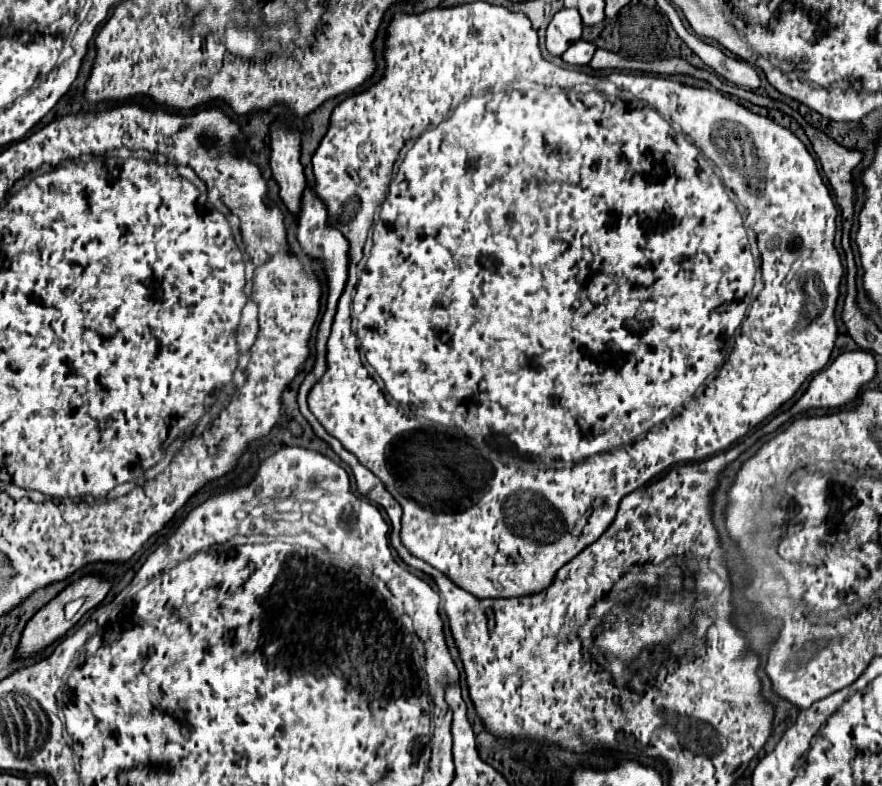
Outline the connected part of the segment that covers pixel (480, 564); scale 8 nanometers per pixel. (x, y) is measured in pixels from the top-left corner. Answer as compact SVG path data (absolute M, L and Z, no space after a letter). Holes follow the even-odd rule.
M475 1L475 3L465 3L465 5L457 5L457 7L445 7L445 9L441 9L441 7L437 7L437 9L431 9L431 11L425 11L425 13L397 13L397 15L395 15L395 17L393 17L393 21L391 21L391 25L389 25L389 29L387 29L387 49L385 49L385 61L387 61L387 69L385 69L385 77L383 77L383 79L381 79L381 81L379 81L379 83L375 83L375 85L373 85L373 87L369 87L369 89L365 89L365 91L361 91L361 93L357 93L357 95L353 95L353 97L347 97L347 99L345 99L345 101L343 101L343 103L339 103L339 105L337 105L337 107L335 107L335 111L333 111L333 115L331 115L331 125L329 125L329 131L327 131L327 135L325 135L325 137L323 137L323 139L321 139L321 143L319 143L319 147L317 147L317 151L315 151L315 155L313 155L313 171L315 171L315 193L317 193L317 195L319 195L319 199L323 199L323 203L325 203L325 207L327 207L327 213L329 213L329 227L333 227L333 229L339 229L339 231L341 231L341 233L343 233L343 235L345 235L345 239L347 239L347 241L349 241L349 267L348 267L348 280L347 280L347 283L346 283L346 286L345 286L345 288L344 288L344 291L343 291L343 293L342 293L342 295L341 295L341 297L340 297L340 299L339 299L339 301L338 301L338 305L337 305L337 310L336 310L336 314L335 314L335 317L334 317L334 321L333 321L333 331L331 331L331 335L329 335L329 341L327 341L327 371L325 371L325 375L323 375L323 377L321 377L321 379L319 379L319 381L317 381L317 383L315 383L315 385L313 385L313 389L311 389L311 393L309 393L309 397L307 397L307 403L309 403L309 409L311 409L311 413L313 413L313 415L315 415L315 417L317 417L317 421L319 421L319 423L321 423L321 425L323 425L323 427L325 427L325 429L327 429L327 433L329 433L329 435L333 435L333 437L335 437L335 439L339 439L339 441L341 441L341 445L343 445L343 447L345 447L345 449L347 449L347 451L351 451L351 453L353 453L353 455L355 455L355 457L357 457L357 459L359 459L359 461L361 461L361 463L363 463L363 465L365 465L365 467L367 467L367 469L369 469L369 471L371 471L371 473L375 473L375 475L377 475L377 477L379 477L379 479L381 479L381 481L383 481L383 485L385 485L385 487L387 487L387 489L389 489L389 493L391 493L391 495L393 495L393 497L395 497L395 499L397 499L397 503L399 503L399 505L401 505L401 509L403 509L403 517L401 517L401 543L403 543L403 545L405 545L405 547L407 547L407 551L409 551L409 553L411 553L411 555L415 555L415 557L419 557L419 559L423 559L423 561L425 561L425 563L429 563L429 565L433 565L433 567L435 567L435 569L439 569L439 571L441 571L441 573L443 573L443 575L447 575L447 577L449 577L449 579L451 579L451 581L453 581L453 583L455 583L455 585L457 585L457 587L461 587L461 589L465 589L465 591L469 591L469 593L473 593L473 595L475 595L475 597L479 597L479 599L485 599L485 597L517 597L517 595L529 595L529 593L537 593L537 591L541 591L541 589L545 589L545 587L547 587L547 585L549 585L549 583L551 583L551 581L553 581L553 575L555 575L555 573L557 573L557 569L559 569L559 567L563 567L563 565L565 565L565 563L567 563L567 561L571 561L571 559L573 559L573 557L575 557L575 555L577 555L577 553L579 553L579 551L583 551L583 549L585 549L585 547L587 547L587 545L591 545L591 543L593 543L593 541L597 541L597 539L599 539L599 537L601 537L601 533L603 533L603 531L605 531L605 529L607 529L607 527L609 527L609 525L611 525L611 521L613 521L613 517L615 517L615 513L617 513L617 507L619 507L619 501L621 501L621 499L623 499L623 497L625 497L625 495L629 495L629 493L631 493L631 491L635 491L635 489L639 489L639 487L643 487L643 485L645 485L645 483L649 483L649 481L651 481L651 479L655 479L655 477L657 477L657 475L661 475L661 473L663 473L663 471L667 471L667 469L669 469L669 467L675 467L675 465L681 465L681 463L697 463L697 461L703 461L703 459L709 459L709 457L713 457L713 455L717 455L717 453L719 453L719 451L725 451L725 449L729 449L729 447L731 447L731 445L733 445L733 443L735 443L735 441L739 441L739 439L741 439L741 437L745 437L745 435L747 435L747 433L749 433L749 431L753 431L753 429L755 429L755 427L757 427L757 425L761 425L761 423L765 423L765 421L767 421L767 419L769 419L769 417L771 417L771 415L773 415L773 413L775 413L775 411L777 411L777 409L779 409L779 407L781 407L781 405L783 405L783 403L787 403L787 401L789 401L789 399L791 399L791 397L793 397L793 395L795 395L795 393L797 393L797 391L799 391L799 387L801 387L801 385L803 385L803 383L805 383L805 379L807 379L807 377L811 377L811 375L815 375L815 373L819 373L819 371L821 371L821 369L825 369L825 365L827 365L827 363L829 363L829 357L831 357L831 351L833 351L833 347L835 347L835 341L837 341L837 335L839 335L839 327L837 327L837 321L835 321L835 307L837 307L837 299L839 299L839 289L841 289L841 277L843 277L843 273L845 273L845 271L843 271L843 265L841 265L841 257L839 257L839 253L837 253L837 249L835 249L835 245L833 245L833 241L835 241L835 231L837 231L837 221L835 221L835 219L837 219L837 209L835 209L835 205L833 205L833 199L831 199L831 195L829 195L829 189L827 189L827 185L825 185L825 183L823 183L823 179L821 179L821 175L819 175L819 171L817 171L817 165L815 165L815 161L813 161L813 157L811 157L811 155L809 155L809 151L807 151L807 149L805 149L805 145L803 145L803 143L801 143L801 141L799 141L799 139L797 139L797 137L795 137L795 135L793 135L793 133L791 133L791 131L789 131L789 129L785 129L785 127L781 127L781 125L777 125L777 123L775 123L775 121L771 121L771 119L769 119L769 117L763 117L763 115L757 115L757 113L753 113L753 111L749 111L749 109L747 109L747 107L745 107L745 105L741 105L741 103L737 103L737 101L733 101L733 99L731 99L731 97L727 97L727 95L723 95L723 93L719 93L719 91L717 91L717 89L701 89L701 87L691 87L691 85L685 85L685 83L679 83L679 81L673 81L673 79L669 79L669 77L661 77L661 75L647 75L647 73L613 73L613 75L611 75L611 77L608 77L608 76L604 76L604 77L600 77L600 76L591 76L591 75L588 75L588 74L585 74L585 73L581 73L581 71L575 71L575 69L561 69L561 67L557 67L557 65L555 65L555 63L551 63L551 61L547 61L547 59L545 59L545 57L543 57L543 55L541 55L541 49L539 49L539 37L537 37L537 31L535 31L535 29L533 29L533 25L531 25L531 21L529 21L529 17L527 17L527 15L523 15L523 13L513 13L513 11L509 11L509 9L507 9L507 7L499 7L499 5L491 5L491 3L485 3L485 1ZM423 129L429 129L429 131L425 131L425 133L423 133L423 135L421 135L421 137L419 137L419 139L417 139L417 141L415 141L415 145L413 145L413 147L411 147L411 149L409 149L409 151L407 151L407 155L405 155L405 159L403 159L403 161L401 161L401 165L399 165L399 171L397 171L397 175L395 175L395 179L393 179L393 181L391 181L391 171L393 171L393 163L395 163L395 159L397 159L397 157L399 157L399 151L401 151L401 147L403 147L403 143L405 143L405 141L407 141L407 139L413 139L413 137L417 137L417 135L419 135L419 131L423 131ZM704 153L705 153L705 155L707 155L707 157L709 157L709 159L711 159L711 161L713 161L713 163L715 163L715 165L717 165L717 167L719 167L719 175L721 175L721 177L723 177L723 179L721 179L721 177L719 177L719 175L717 175L717 173L715 173L715 167L713 167L713 165L711 165L711 163L709 163L709 159L705 159L705 155L704 155ZM725 187L727 187L727 189L731 189L731 191L733 191L733 193L735 193L735 203L733 203L733 201L731 201L731 199L729 199L729 195L727 195L727 191L725 191ZM379 203L381 203L381 213L379 213L379 221L377 221L377 225L375 225L375 229L373 229L373 249L371 249L371 255L369 255L369 259L367 259L367 263L365 263L365 269L363 269L363 273L361 273L361 277L359 277L359 274L358 274L358 263L359 263L359 262L360 262L360 261L361 261L361 259L362 259L362 257L363 257L363 255L364 255L364 253L363 253L363 249L364 249L364 246L365 246L365 242L366 242L366 241L367 241L367 238L368 238L368 236L369 236L369 233L370 233L370 230L371 230L371 227L373 227L373 215L375 215L375 209L377 209L377 205L379 205ZM641 209L643 209L643 211L653 211L653 219L639 219L639 217L643 217L643 215L639 215L639 213L643 213L643 211L641 211ZM759 251L761 251L761 269L763 269L763 281L762 281L762 273L761 273L761 269L760 269L760 268L759 268L759 267L758 267L758 271L757 271L757 263L755 263L755 260L756 260L756 261L757 261L757 262L758 262L758 260L759 260L759 254L760 254L760 252L759 252ZM352 297L353 297L353 317L355 317L355 333L357 333L357 336L356 336L356 334L355 334L355 333L354 333L354 332L353 332L353 331L352 331L352 330L351 330L351 329L350 329L350 328L351 328L351 320L352 320L352 319L351 319L351 305L352 305ZM745 303L753 303L753 307L751 307L751 309L749 309L749 313L747 313L747 307L745 307ZM741 323L743 323L743 327L741 327L741 333L739 333L739 337L737 337L737 343L735 343L735 349L733 349L733 347L731 347L731 341L733 341L733 337L735 337L735 331L737 331L737 329L739 329L739 325L741 325ZM715 369L717 369L717 375L715 375L715 379L713 379L713 381L711 381L711 383L709 383L709 385L707 385L707 389L705 389L705 391L703 391L703 393L701 393L701 395L699 395L699 397L695 397L695 391L697 391L697 389L699 389L699 387L701 387L701 385L703 385L703 381L705 381L705 379L707 379L707 377L709 377L709 375L711 375L711 373L713 373L713 371L715 371ZM677 407L683 407L683 411L681 411L681 413L679 413L679 415L675 415L675 417L673 417L673 411L675 411L675 409L677 409ZM457 431L462 431L462 432L463 432L463 433L464 433L464 434L465 434L465 437L466 437L466 439L467 439L467 443L465 443L465 437L463 437L463 439L457 439ZM476 442L477 442L477 443L479 443L479 445L483 445L483 447L481 447L481 449L475 449L475 447L473 447L473 445L476 445Z

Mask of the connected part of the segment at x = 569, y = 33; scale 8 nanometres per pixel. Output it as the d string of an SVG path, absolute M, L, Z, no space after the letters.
M561 9L547 27L547 49L553 55L563 55L565 49L581 39L583 21L577 9Z

